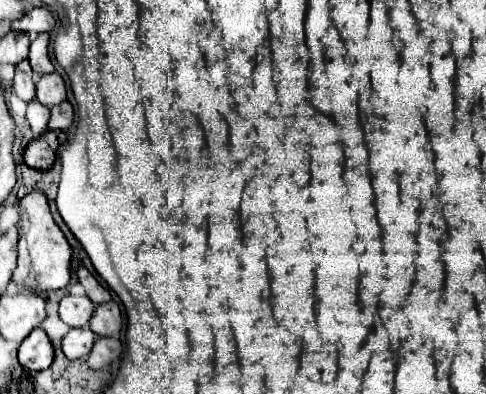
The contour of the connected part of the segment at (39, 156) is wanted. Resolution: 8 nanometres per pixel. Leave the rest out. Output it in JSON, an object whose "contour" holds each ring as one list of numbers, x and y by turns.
{"contour":[[40,137,40,139,36,139,34,143,30,143,30,145,26,147,24,161,26,161,28,167,48,169,48,167,52,167,52,163,54,163,54,155,56,155,56,153,54,153,52,147,48,145,46,137]]}

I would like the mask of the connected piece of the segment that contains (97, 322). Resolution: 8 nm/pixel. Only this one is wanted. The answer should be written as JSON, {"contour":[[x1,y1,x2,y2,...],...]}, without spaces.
{"contour":[[114,301,98,305,90,321,90,329,100,337,116,337,122,329,120,307]]}

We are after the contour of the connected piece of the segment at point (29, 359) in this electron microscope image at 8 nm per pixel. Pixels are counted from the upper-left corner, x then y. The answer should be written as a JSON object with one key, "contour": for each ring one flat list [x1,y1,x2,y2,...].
{"contour":[[34,329,18,349,18,361,30,371,44,371,52,365,54,349,48,335,42,329]]}

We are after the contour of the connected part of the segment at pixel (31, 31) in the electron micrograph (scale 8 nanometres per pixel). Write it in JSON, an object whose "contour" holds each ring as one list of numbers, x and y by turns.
{"contour":[[46,7,32,9,22,19,12,21,12,29,14,31,24,31,28,35,38,35,38,33,44,33,44,31,50,33,54,29,54,25,56,25,56,19]]}

